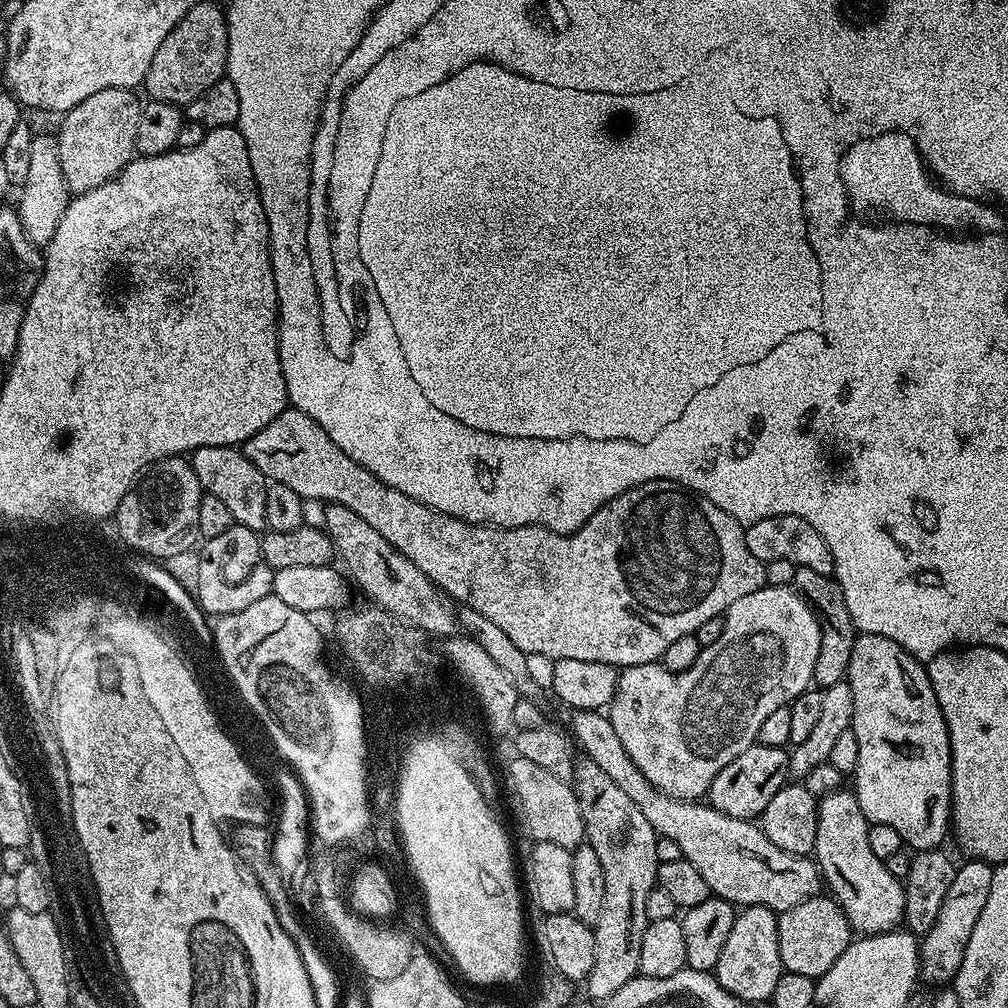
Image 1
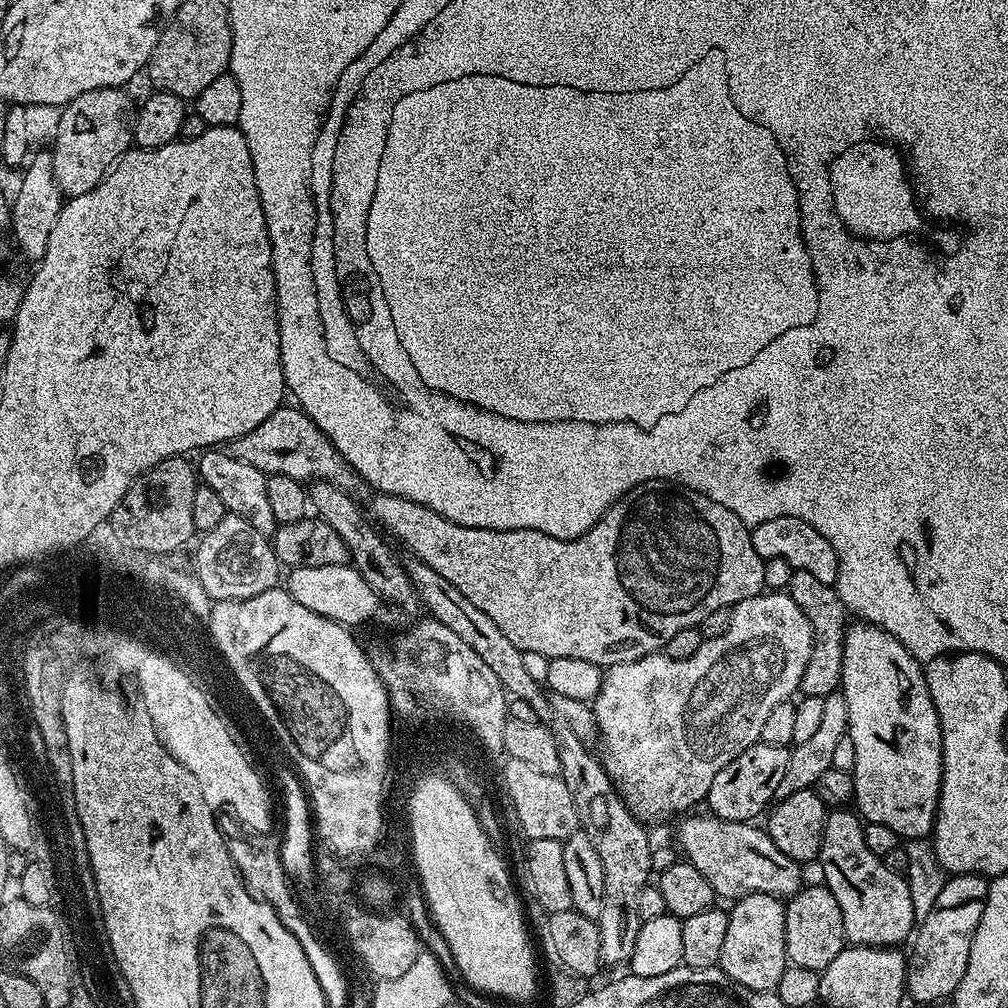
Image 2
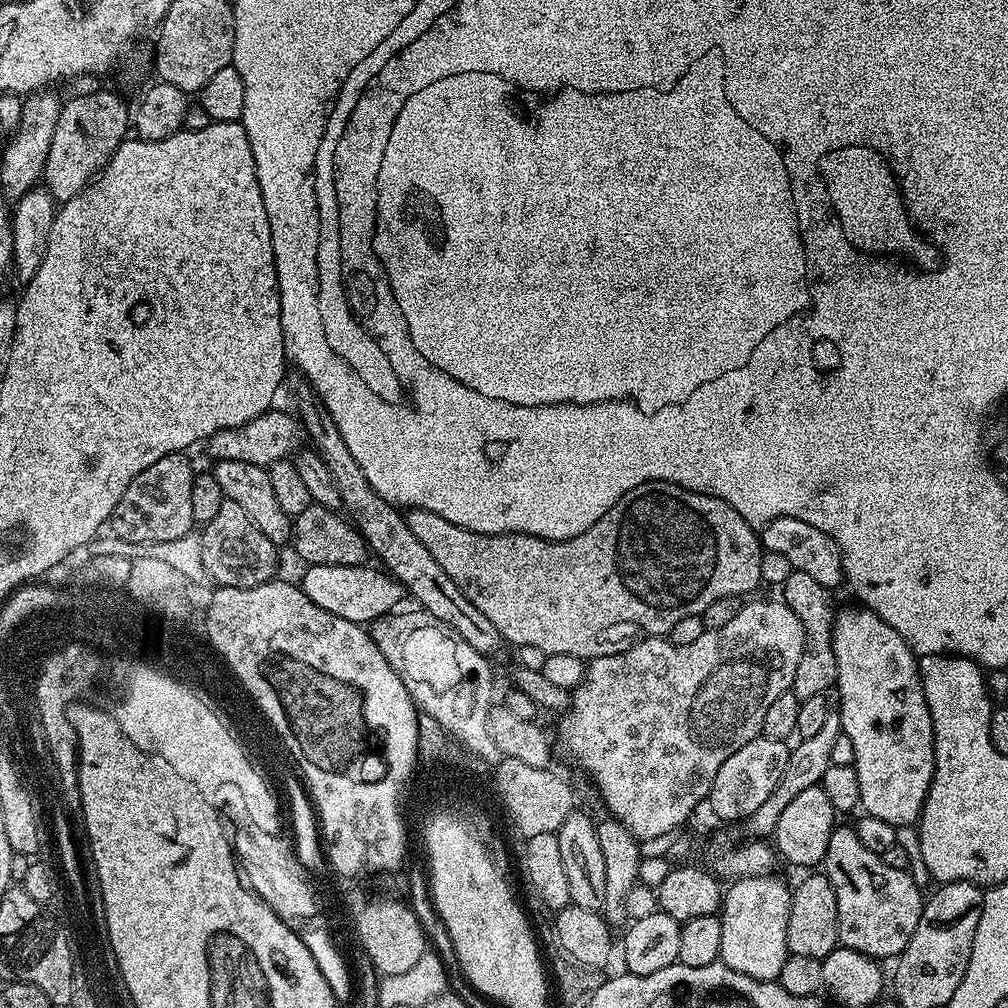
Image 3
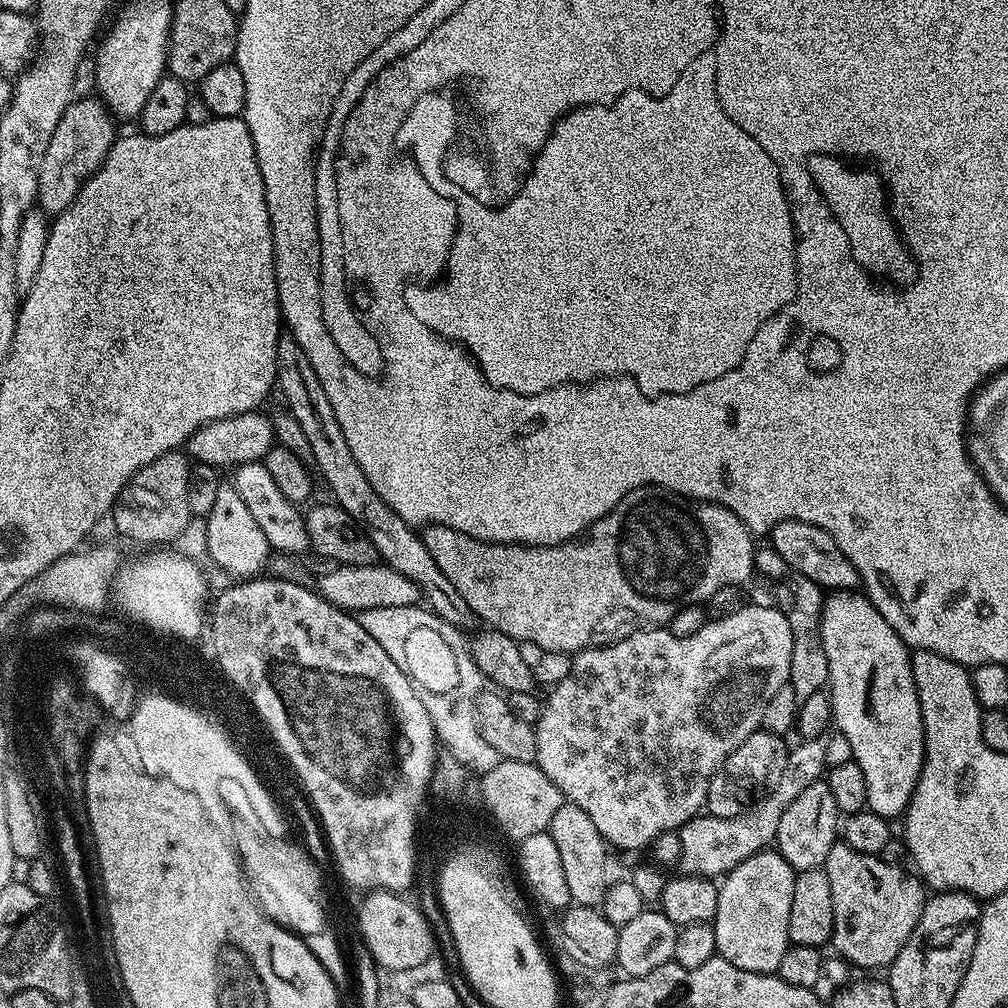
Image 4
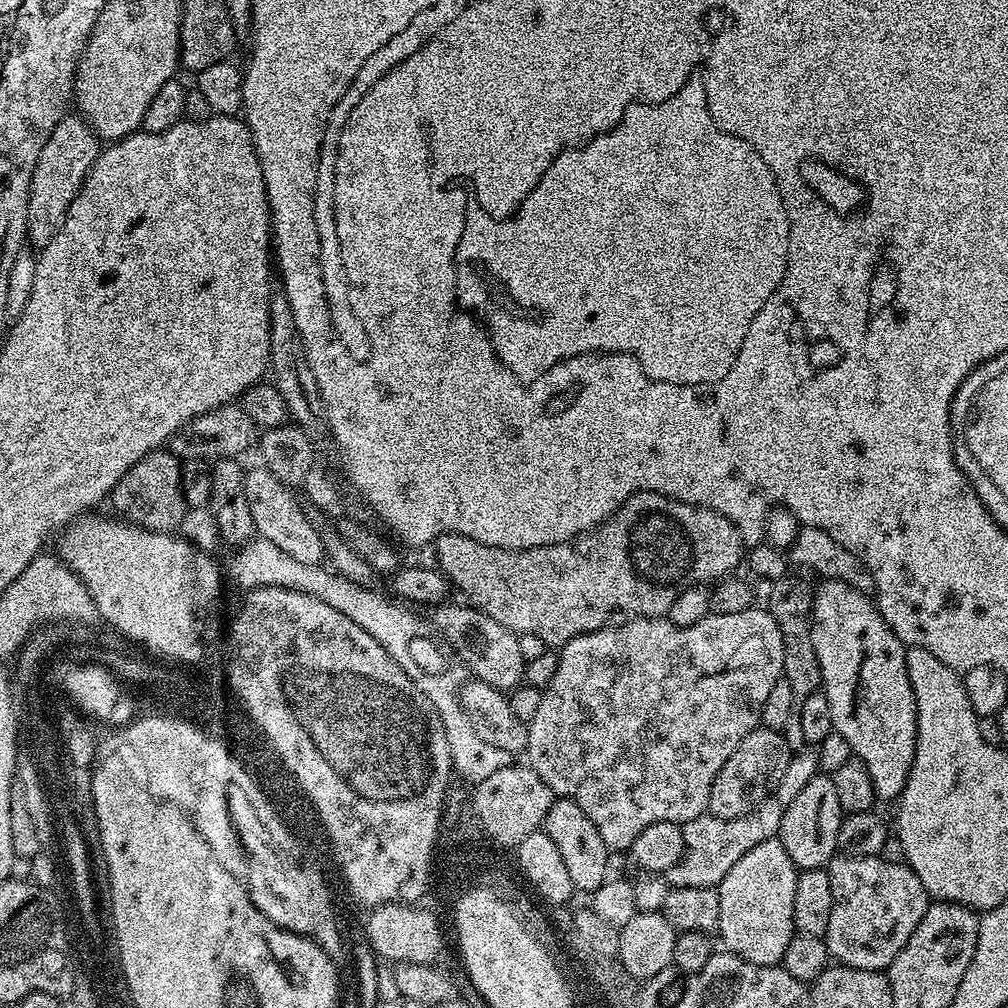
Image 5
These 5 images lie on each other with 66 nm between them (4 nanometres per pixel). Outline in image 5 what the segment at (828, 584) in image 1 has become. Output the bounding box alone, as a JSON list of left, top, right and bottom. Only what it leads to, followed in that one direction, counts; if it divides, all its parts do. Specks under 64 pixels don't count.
[767,574,821,706]

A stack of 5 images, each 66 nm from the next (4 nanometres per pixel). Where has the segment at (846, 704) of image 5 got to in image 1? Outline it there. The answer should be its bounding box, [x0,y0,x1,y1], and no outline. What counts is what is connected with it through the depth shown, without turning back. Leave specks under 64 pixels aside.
[846,632,952,852]

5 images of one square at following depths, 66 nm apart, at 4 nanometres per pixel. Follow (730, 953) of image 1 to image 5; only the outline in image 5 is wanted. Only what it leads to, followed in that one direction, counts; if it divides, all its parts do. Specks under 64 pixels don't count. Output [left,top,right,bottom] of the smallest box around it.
[718,838,798,965]

